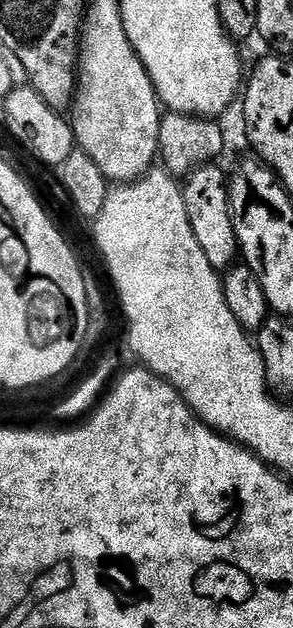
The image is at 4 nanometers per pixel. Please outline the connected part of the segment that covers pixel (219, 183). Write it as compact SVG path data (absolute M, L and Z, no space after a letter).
M208 164L199 167L192 174L186 175L181 189L185 200L185 212L189 216L193 236L197 236L197 244L201 244L201 252L205 252L205 257L208 258L209 264L214 270L220 272L230 270L232 266L236 265L241 251L237 232L233 228L229 178L223 175L219 164Z

